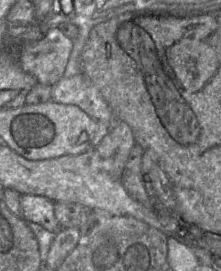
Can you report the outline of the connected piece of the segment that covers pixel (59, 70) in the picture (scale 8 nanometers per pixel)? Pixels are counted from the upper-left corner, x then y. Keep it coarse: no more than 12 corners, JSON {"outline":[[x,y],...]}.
{"outline":[[55,27],[22,45],[18,62],[38,83],[63,77],[74,40]]}

